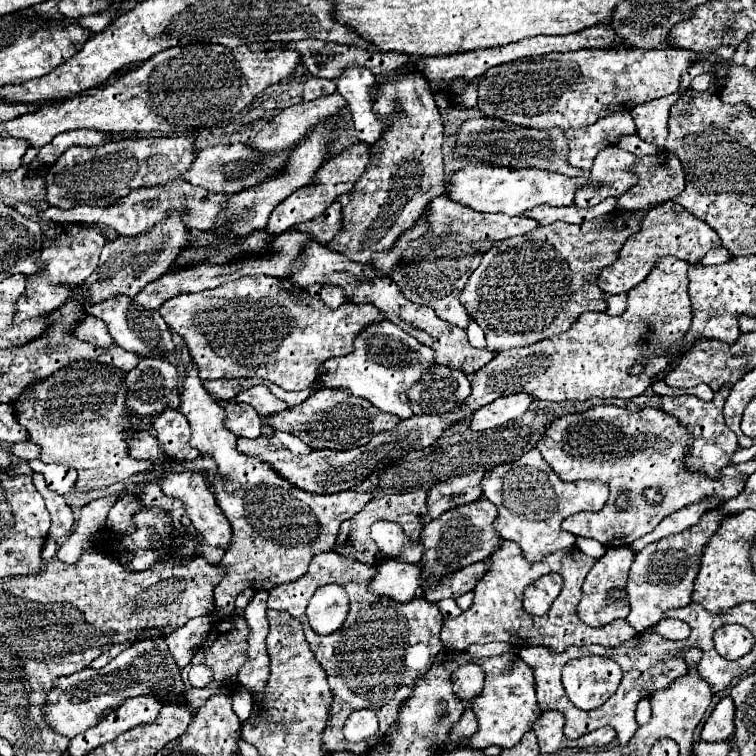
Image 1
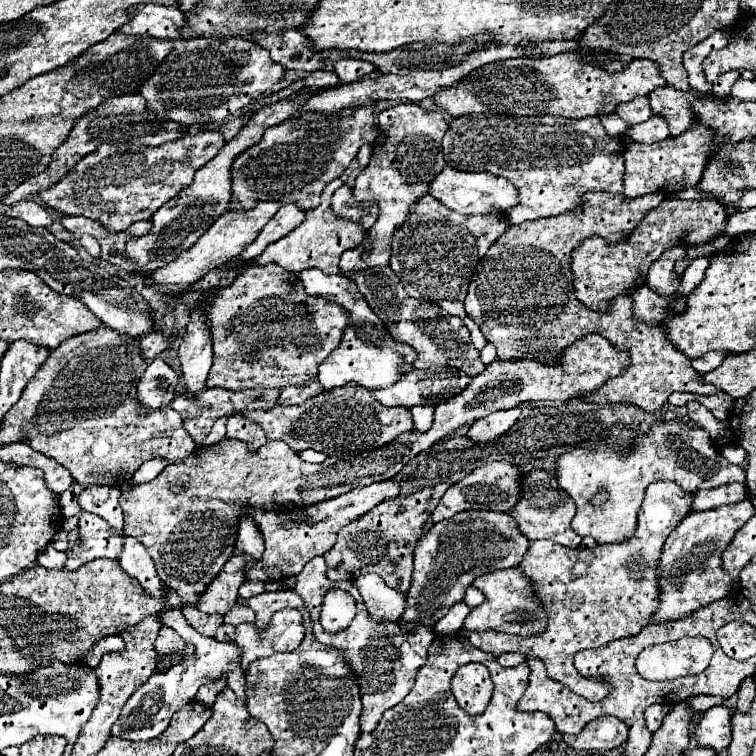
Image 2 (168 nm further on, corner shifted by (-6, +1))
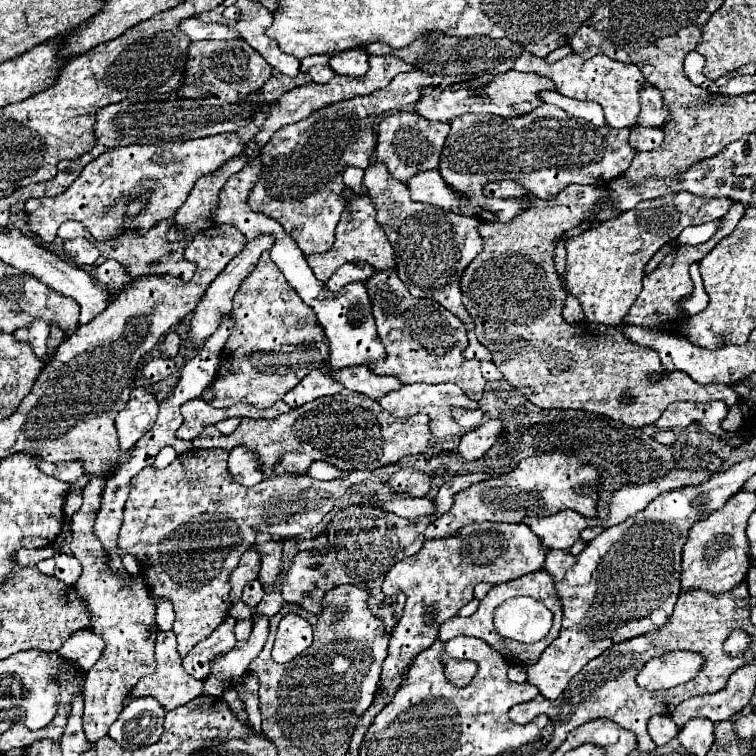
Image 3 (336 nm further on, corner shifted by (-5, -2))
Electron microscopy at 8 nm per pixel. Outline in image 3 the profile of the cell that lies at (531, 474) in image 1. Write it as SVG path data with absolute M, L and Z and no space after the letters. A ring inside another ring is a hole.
M561 511L547 519L531 519L523 521L535 535L541 537L543 545L549 549L571 549L571 545L579 539L579 533L589 527L585 517L575 511Z

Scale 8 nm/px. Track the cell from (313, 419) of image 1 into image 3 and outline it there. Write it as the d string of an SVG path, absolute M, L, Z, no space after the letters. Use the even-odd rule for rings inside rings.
M343 389L331 397L321 397L317 401L305 403L269 421L267 419L241 419L241 425L231 435L221 435L213 425L209 425L205 427L205 431L201 431L201 435L193 439L193 447L197 449L217 447L229 453L233 447L243 445L245 449L257 455L257 463L259 463L259 469L263 471L263 477L271 477L271 475L285 475L285 473L305 475L313 461L327 461L341 471L373 471L379 467L395 465L407 455L419 455L427 447L429 439L431 439L431 431L429 431L427 415L413 415L407 419L397 419L389 411L385 411L377 401L363 397L359 393L353 393L349 389Z

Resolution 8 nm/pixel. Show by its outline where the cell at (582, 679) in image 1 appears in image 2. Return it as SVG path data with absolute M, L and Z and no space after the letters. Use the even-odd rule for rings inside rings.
M660 480L646 488L642 508L638 512L638 530L624 544L606 544L592 549L566 548L552 540L534 540L518 564L520 572L530 578L536 598L548 612L548 626L538 636L514 636L502 632L470 632L460 630L472 646L492 656L502 652L522 652L526 656L538 656L548 674L569 687L574 693L598 702L610 694L610 684L602 678L582 677L574 673L572 658L578 650L598 648L612 640L638 634L650 614L658 606L656 564L660 558L666 536L688 514L694 496L678 488L672 480ZM646 558L654 560L654 566L646 566Z

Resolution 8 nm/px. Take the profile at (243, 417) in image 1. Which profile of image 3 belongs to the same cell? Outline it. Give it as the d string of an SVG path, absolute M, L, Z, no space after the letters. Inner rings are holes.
M235 447L229 453L229 471L237 479L237 483L241 483L245 487L253 487L263 477L263 473L259 471L255 453L247 451L245 447Z

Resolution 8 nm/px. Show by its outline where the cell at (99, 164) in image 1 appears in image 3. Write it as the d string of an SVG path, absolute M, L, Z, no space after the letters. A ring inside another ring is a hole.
M219 133L185 143L117 147L93 159L63 195L27 199L27 225L45 243L51 243L57 237L59 225L71 219L83 223L97 241L111 239L121 227L147 231L161 219L175 217L175 211L185 203L201 175L215 173L229 159L245 153L245 149L247 145L235 133ZM137 197L149 197L149 205L135 219L127 219L125 209L129 201Z

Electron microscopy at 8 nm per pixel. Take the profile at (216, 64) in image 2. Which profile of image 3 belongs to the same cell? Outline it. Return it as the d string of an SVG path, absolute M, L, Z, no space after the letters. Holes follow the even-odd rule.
M243 39L235 41L197 41L189 45L189 59L187 59L187 71L185 71L185 85L179 89L181 95L201 99L205 101L209 95L227 101L237 103L239 99L245 99L247 95L261 89L267 79L271 77L269 63Z

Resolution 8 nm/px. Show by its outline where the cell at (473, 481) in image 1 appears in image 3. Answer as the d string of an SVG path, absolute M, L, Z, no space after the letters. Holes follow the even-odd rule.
M543 453L539 457L527 457L523 463L513 469L507 475L499 475L495 479L477 483L461 493L455 495L455 505L445 515L437 517L425 531L427 539L443 539L447 535L455 535L461 527L469 523L483 523L483 521L495 521L495 523L521 523L525 517L545 517L555 515L563 509L573 509L583 517L597 517L597 499L599 499L599 487L601 485L601 467L583 463L575 453Z

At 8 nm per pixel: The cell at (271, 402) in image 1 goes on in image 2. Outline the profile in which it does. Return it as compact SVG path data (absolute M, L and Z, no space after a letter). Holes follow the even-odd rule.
M318 380L306 384L306 386L300 386L300 388L294 388L294 386L288 386L288 388L282 388L280 396L278 396L278 404L282 406L292 406L292 404L304 404L308 398L316 396L318 392L322 392L324 388L318 384Z

